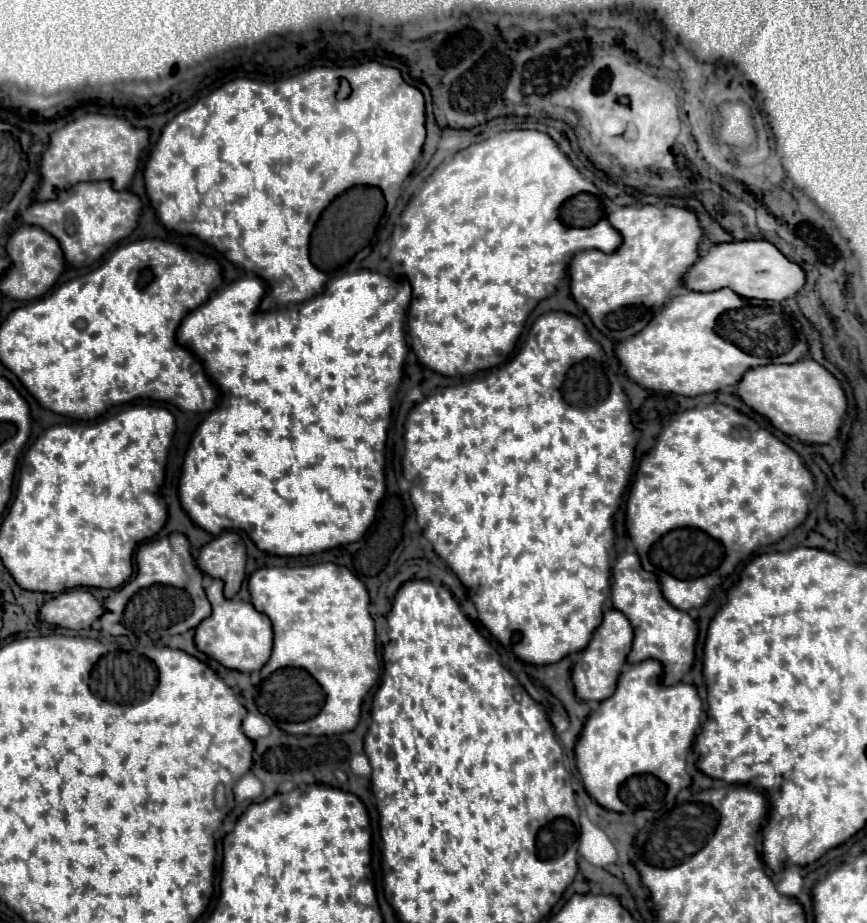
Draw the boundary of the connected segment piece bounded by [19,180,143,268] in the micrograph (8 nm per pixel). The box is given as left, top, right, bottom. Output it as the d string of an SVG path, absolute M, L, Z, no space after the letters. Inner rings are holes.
M109 180L101 182L79 182L71 190L63 192L55 200L35 202L19 216L27 224L39 224L45 230L51 230L53 236L61 242L67 262L73 262L77 268L91 266L99 260L113 244L127 238L139 222L143 202L129 190L113 190ZM69 228L69 232L67 232Z

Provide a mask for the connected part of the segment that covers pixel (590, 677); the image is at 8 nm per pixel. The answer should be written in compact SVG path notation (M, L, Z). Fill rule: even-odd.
M615 608L605 610L605 618L601 626L595 630L589 646L583 650L581 660L573 664L571 678L575 684L575 694L581 700L597 700L597 702L609 698L617 688L617 678L621 674L621 668L627 662L631 644L633 644L633 626L627 620L627 616Z

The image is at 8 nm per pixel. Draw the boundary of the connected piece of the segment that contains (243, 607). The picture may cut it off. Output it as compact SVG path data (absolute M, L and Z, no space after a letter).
M207 577L204 590L213 604L213 614L205 618L195 630L195 644L201 652L215 658L227 668L239 672L257 672L265 666L273 648L273 628L267 614L257 612L253 604L241 600L227 600L223 596L223 582L217 578Z

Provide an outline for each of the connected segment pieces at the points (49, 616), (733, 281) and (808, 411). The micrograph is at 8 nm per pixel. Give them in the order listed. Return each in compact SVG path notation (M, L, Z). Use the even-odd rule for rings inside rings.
M87 588L63 592L41 608L41 620L69 630L91 628L105 614L103 600L95 598Z
M767 240L727 242L713 246L697 264L685 274L685 284L695 292L713 292L719 288L733 288L739 296L759 300L787 300L793 298L805 284L805 272L799 264L787 260Z
M813 358L795 364L769 364L749 370L737 386L737 396L771 420L775 428L789 436L797 436L809 444L829 444L839 436L839 428L847 416L847 396L839 380Z

